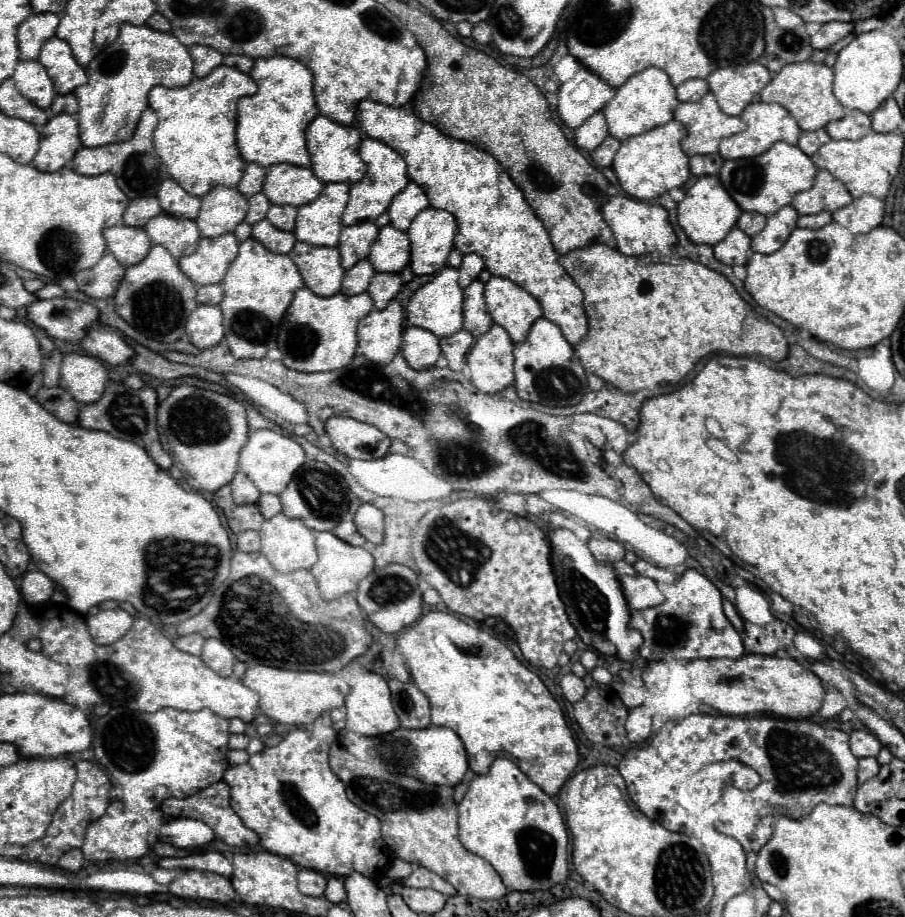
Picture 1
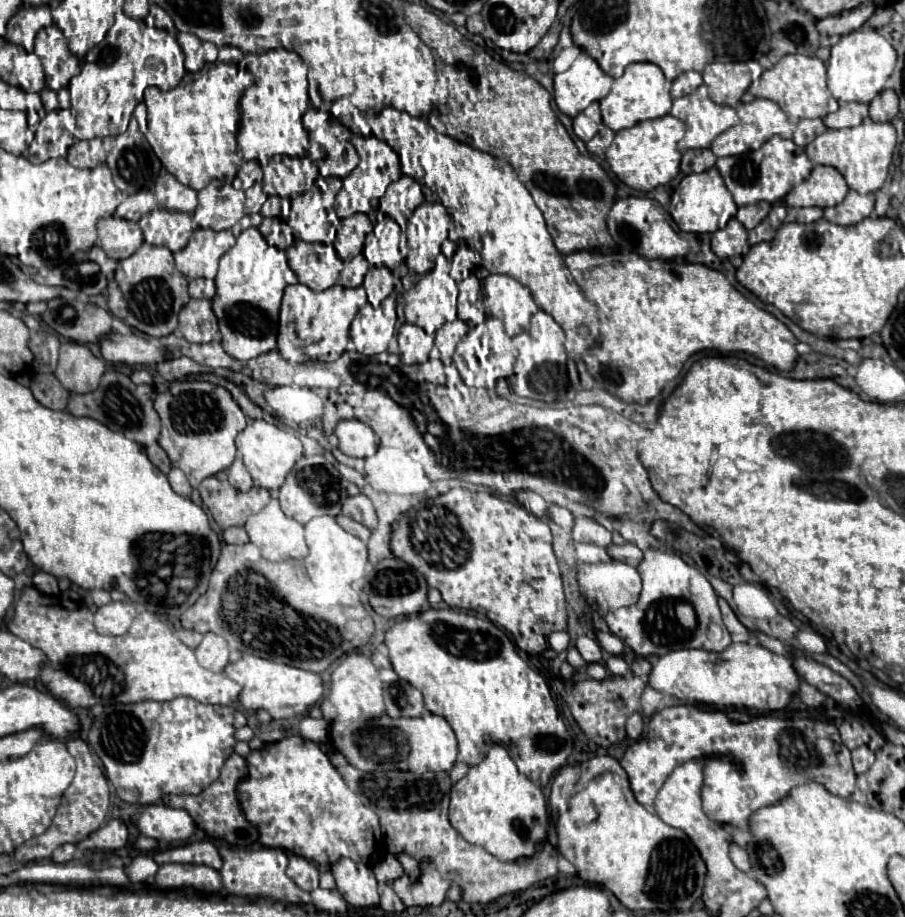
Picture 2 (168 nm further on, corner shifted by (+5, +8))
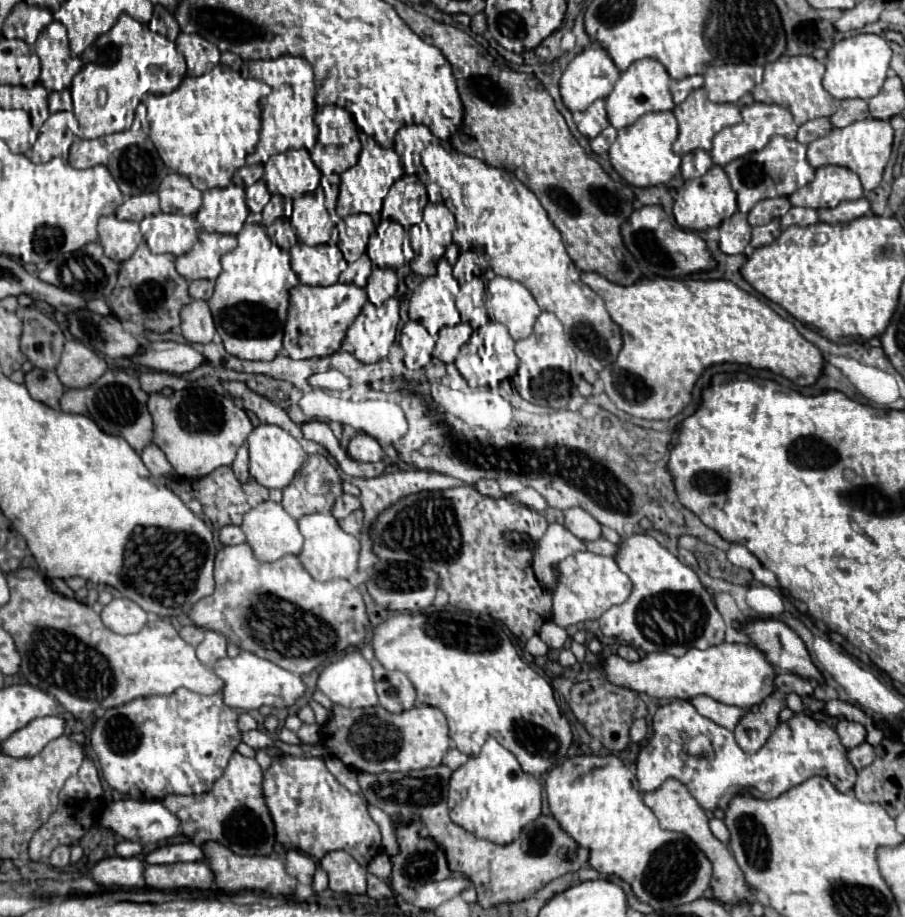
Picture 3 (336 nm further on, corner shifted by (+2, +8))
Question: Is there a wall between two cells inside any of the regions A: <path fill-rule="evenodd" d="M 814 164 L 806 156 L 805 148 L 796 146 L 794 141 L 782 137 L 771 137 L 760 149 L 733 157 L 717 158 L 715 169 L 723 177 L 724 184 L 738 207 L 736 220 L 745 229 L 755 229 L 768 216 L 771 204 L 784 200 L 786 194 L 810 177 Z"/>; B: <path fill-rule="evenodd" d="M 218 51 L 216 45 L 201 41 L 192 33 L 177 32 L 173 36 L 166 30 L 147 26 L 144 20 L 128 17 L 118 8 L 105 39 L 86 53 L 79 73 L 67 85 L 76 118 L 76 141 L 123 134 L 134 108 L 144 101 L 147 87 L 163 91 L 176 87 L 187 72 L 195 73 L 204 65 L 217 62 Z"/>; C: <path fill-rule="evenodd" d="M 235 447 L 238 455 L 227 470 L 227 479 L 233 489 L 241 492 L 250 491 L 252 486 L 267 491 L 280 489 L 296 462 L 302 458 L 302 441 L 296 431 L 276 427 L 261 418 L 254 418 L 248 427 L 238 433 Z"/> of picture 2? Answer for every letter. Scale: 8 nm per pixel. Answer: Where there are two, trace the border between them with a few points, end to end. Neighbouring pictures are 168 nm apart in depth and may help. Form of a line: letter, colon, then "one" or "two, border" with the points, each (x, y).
A: two, border (770, 204), (760, 201), (742, 205), (738, 208)
B: two, border (175, 36), (174, 38), (183, 55), (184, 68), (187, 71)
C: two, border (238, 454), (245, 469), (251, 476), (253, 485)

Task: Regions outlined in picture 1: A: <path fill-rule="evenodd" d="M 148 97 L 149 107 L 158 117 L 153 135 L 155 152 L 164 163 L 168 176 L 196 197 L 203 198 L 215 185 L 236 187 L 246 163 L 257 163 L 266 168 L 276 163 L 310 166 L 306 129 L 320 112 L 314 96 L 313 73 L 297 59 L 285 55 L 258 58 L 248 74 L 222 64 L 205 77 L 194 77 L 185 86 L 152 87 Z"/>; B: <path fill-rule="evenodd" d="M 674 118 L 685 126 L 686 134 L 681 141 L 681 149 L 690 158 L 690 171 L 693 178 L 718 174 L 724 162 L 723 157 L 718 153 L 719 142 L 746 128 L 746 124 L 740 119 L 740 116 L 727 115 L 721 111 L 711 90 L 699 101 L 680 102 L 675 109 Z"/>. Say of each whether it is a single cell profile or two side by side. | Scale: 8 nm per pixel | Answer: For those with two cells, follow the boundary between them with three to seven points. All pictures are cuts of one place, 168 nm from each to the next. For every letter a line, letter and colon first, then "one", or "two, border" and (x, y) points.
A: two, border (247, 74), (256, 84), (256, 91), (236, 102), (235, 125), (236, 147), (246, 162)
B: two, border (717, 152), (692, 154), (689, 157)

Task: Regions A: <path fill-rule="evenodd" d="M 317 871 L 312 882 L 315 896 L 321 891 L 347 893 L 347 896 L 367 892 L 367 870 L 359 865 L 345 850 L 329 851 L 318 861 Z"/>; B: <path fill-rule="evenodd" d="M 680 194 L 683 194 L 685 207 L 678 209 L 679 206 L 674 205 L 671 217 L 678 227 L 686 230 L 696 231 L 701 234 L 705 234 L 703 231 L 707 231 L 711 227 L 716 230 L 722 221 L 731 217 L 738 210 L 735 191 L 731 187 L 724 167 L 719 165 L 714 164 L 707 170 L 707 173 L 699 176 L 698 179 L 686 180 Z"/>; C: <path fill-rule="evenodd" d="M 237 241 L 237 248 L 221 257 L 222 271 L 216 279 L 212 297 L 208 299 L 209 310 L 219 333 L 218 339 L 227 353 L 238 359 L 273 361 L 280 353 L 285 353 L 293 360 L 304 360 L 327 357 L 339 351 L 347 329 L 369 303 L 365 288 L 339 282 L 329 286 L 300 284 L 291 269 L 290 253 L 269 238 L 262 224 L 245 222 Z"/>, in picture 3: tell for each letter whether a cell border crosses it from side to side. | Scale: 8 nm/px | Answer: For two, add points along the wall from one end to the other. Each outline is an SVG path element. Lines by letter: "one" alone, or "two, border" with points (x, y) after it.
A: two, border (319, 866), (327, 876), (328, 890)
B: one
C: two, border (299, 284), (289, 292), (287, 314), (284, 318), (281, 340), (283, 352)

